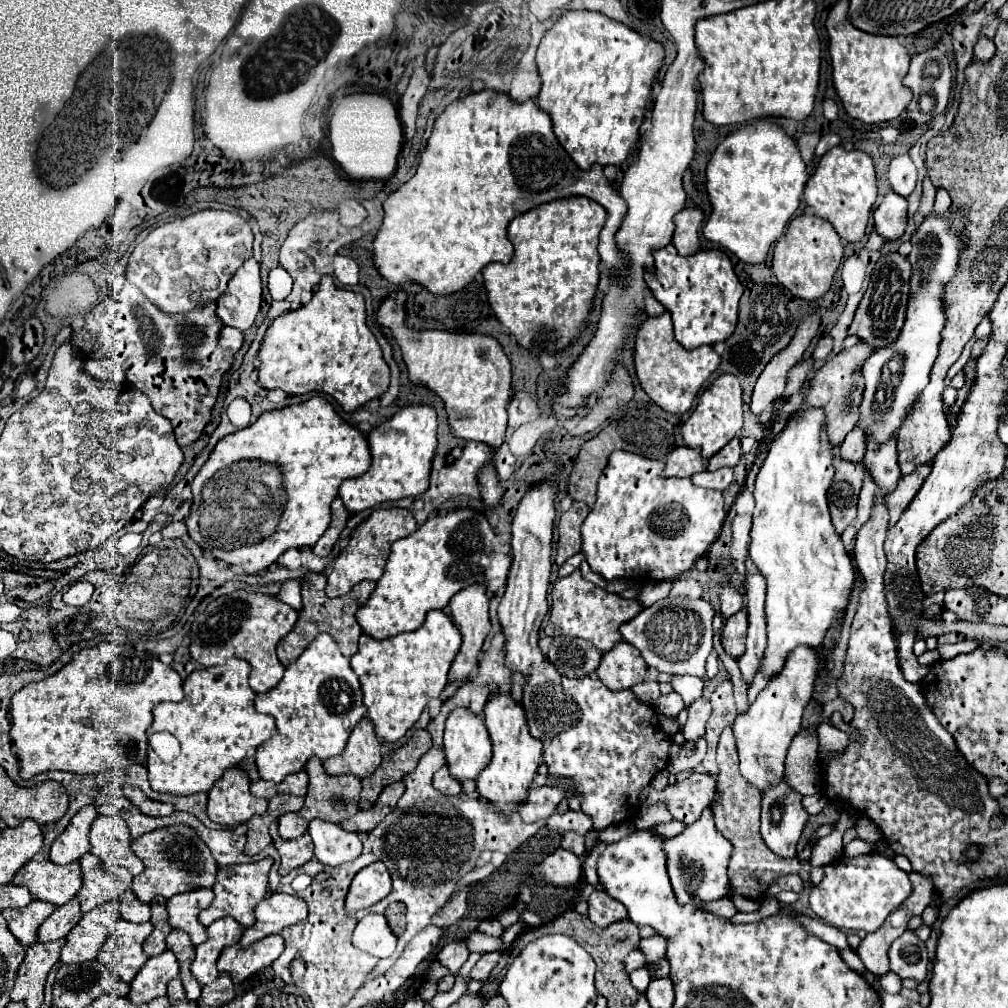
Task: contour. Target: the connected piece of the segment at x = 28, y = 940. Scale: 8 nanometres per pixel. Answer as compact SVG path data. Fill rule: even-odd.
M33 899L27 907L21 907L21 909L5 909L3 911L3 917L5 917L7 925L9 925L9 931L17 937L17 941L21 945L29 947L31 943L35 943L39 925L53 911L55 911L55 905L53 903Z

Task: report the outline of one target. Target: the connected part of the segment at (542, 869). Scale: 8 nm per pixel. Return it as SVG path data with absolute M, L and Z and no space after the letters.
M559 847L533 867L531 879L535 883L549 883L555 887L577 885L583 879L583 865L575 853Z

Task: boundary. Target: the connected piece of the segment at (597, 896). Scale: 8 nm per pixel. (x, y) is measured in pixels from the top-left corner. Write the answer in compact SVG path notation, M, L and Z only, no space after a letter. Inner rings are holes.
M603 889L593 891L589 895L589 919L597 927L607 927L615 921L627 919L627 909L623 907L623 903L619 903L611 895L607 895Z

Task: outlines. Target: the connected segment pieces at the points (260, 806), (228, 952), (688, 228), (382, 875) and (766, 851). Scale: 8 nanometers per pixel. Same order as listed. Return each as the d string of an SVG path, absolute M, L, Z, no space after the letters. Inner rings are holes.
M231 767L209 791L207 815L221 825L239 825L253 815L267 813L267 801L251 795L249 777L239 767Z
M269 935L259 941L255 941L251 947L243 949L239 945L223 949L217 969L231 975L231 981L235 985L243 983L253 973L269 967L281 953L283 953L283 937L281 935Z
M683 209L675 217L673 243L681 255L693 255L699 251L699 231L703 225L703 209Z
M375 861L355 875L347 893L345 909L347 911L367 909L373 903L387 897L389 893L391 893L391 875L381 861Z
M731 725L723 729L719 745L717 745L717 765L719 765L719 799L711 805L713 817L717 831L733 843L733 857L731 865L727 871L729 877L729 891L735 895L743 895L747 899L757 899L769 891L775 879L789 875L789 873L799 873L801 861L799 857L783 859L775 855L761 839L759 833L759 811L761 811L761 791L751 785L749 781L743 779L739 771L739 757L737 757L737 745L735 745L735 735Z

